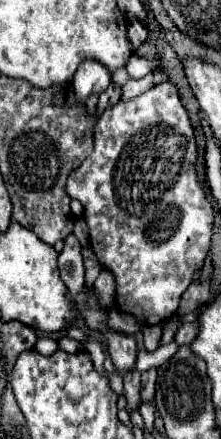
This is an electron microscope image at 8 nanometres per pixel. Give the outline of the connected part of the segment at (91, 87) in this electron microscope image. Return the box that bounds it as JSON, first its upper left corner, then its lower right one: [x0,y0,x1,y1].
[72,61,110,105]

